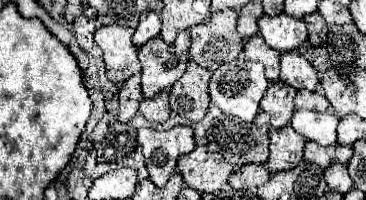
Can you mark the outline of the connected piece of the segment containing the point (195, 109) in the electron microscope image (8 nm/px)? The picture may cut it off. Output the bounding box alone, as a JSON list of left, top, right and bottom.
[171,60,209,122]

